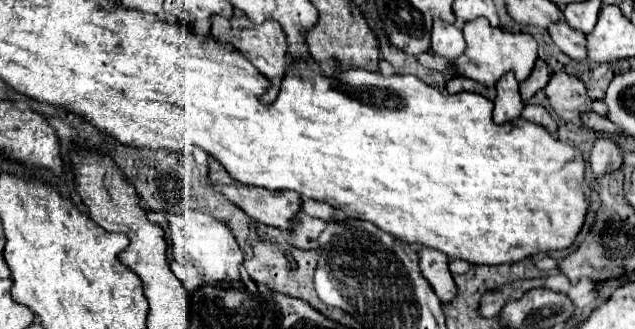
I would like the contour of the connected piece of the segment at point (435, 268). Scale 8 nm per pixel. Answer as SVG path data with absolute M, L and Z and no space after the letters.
M421 248L419 266L421 266L421 274L431 284L431 288L441 298L441 302L451 302L455 298L457 288L447 266L447 256L439 254L433 248Z

